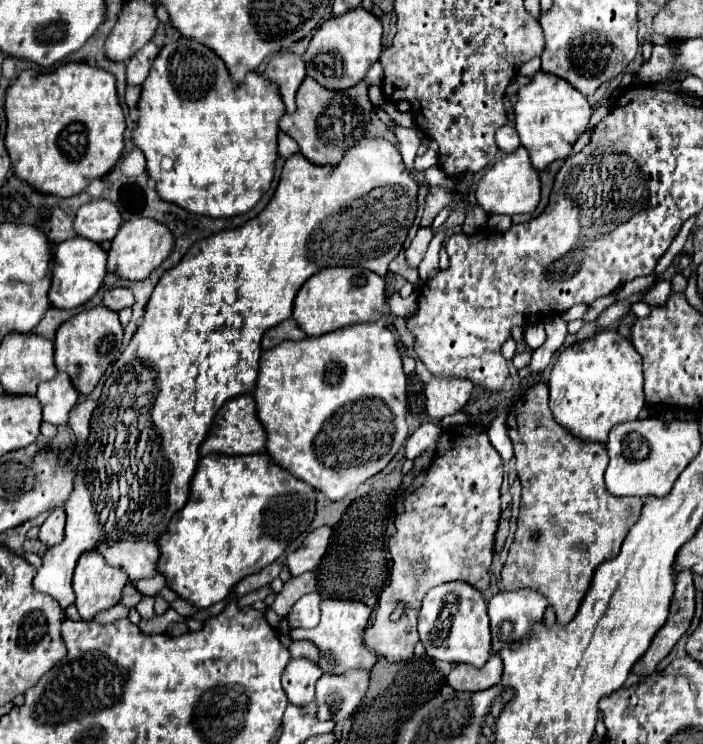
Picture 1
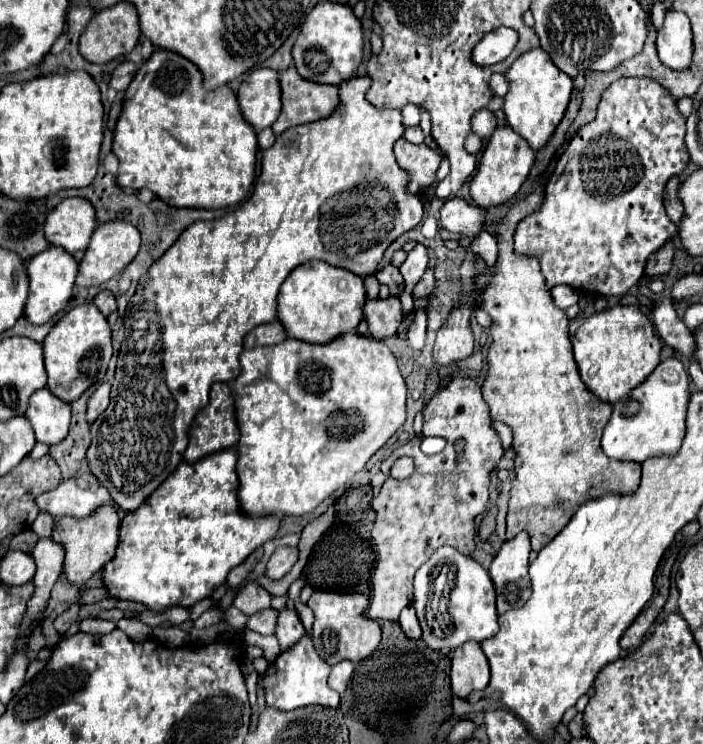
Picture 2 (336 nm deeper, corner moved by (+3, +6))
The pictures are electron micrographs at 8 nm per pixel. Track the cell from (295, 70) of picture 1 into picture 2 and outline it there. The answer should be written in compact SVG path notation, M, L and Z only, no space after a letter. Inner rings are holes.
M255 68L237 90L245 120L259 132L271 126L281 112L279 74L271 68Z

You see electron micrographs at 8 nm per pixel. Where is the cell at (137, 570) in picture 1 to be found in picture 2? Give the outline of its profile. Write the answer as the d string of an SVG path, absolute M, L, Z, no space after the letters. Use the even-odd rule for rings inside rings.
M91 472L75 474L73 478L61 482L55 490L41 494L37 498L37 504L41 512L49 512L55 520L65 516L73 516L77 520L89 518L97 508L105 504L119 510L113 504L109 490L99 484Z

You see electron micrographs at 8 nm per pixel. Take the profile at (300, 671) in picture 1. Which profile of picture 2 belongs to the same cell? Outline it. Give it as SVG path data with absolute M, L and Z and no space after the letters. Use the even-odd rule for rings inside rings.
M287 608L281 610L275 636L281 644L281 652L287 652L291 648L291 644L297 644L297 640L301 640L305 636L305 628L303 628L297 612L291 612Z

